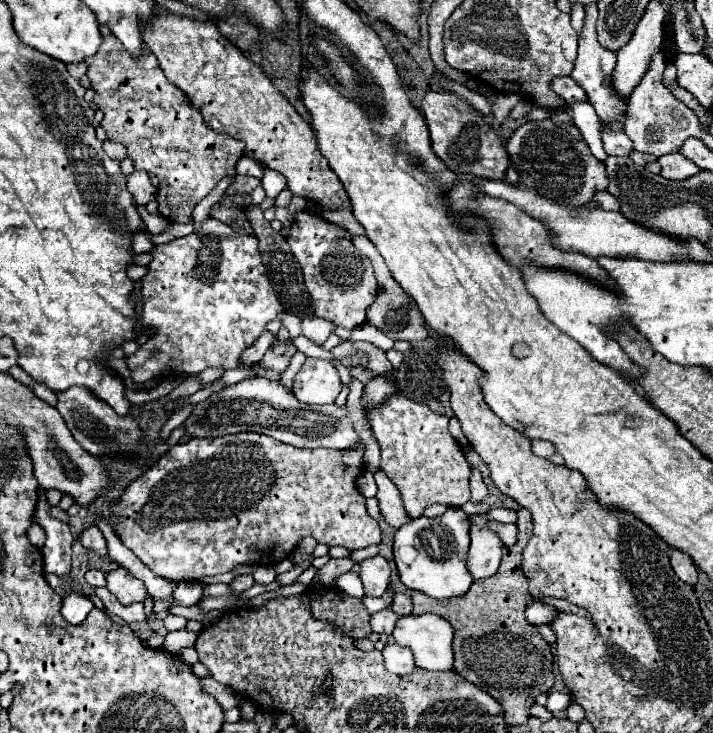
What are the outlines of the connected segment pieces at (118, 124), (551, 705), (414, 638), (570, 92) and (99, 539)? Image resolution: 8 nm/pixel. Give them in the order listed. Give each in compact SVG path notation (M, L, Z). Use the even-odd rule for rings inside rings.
M101 26L101 34L103 44L97 54L85 62L91 88L95 90L95 104L103 112L101 126L107 132L107 140L127 148L135 170L145 170L159 178L161 186L155 198L159 214L173 224L187 224L191 208L205 198L221 178L229 172L235 174L235 164L245 144L227 134L213 132L185 94L165 78L157 58L149 50L145 50L147 54L143 58L133 58L105 26ZM183 200L187 200L187 210L183 210Z
M549 692L549 698L547 698L545 708L549 712L557 714L557 712L565 710L569 704L571 704L571 694L567 694L567 692Z
M409 614L409 616L401 616L395 624L393 630L393 638L399 646L411 648L411 652L417 656L417 666L425 668L425 670L453 670L453 648L451 648L451 640L453 640L453 628L447 620L443 620L441 616L435 614Z
M569 76L555 78L555 80L551 82L551 90L555 90L557 96L561 96L563 100L567 100L569 104L585 100L585 92L583 92L583 88L581 88L573 78L569 78Z
M89 526L81 532L79 542L87 548L87 550L95 550L97 554L107 554L107 546L105 546L105 538L101 534L101 530L97 526Z

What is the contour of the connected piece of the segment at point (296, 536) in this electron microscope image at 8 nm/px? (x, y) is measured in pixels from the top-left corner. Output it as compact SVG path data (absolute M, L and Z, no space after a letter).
M239 432L239 434L231 434L231 436L221 436L221 438L191 438L185 444L177 444L173 446L169 452L165 452L159 462L155 466L151 466L145 474L141 474L137 480L133 480L129 484L129 488L123 492L121 502L113 506L113 514L115 514L115 532L121 538L121 542L145 564L149 566L157 576L175 580L175 582L193 582L199 580L203 576L215 576L215 574L223 574L229 570L235 570L241 564L257 564L257 566L275 566L277 562L285 560L291 556L291 552L297 548L297 544L305 538L305 536L313 536L319 544L327 544L327 546L345 546L347 550L359 550L371 544L379 544L381 542L381 530L375 518L371 518L367 514L365 508L365 498L361 498L359 490L355 488L355 480L359 478L359 474L363 472L363 456L365 456L365 444L357 444L351 446L347 450L331 450L331 448L315 448L315 450L307 450L307 448L295 448L295 446L287 446L283 442L271 440L271 436L263 436L259 432Z

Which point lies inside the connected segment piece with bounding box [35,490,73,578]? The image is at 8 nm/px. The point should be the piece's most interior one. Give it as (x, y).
(57, 551)

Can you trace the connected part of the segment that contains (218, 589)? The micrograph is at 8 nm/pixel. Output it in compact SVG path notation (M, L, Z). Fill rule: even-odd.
M216 583L207 585L204 589L203 596L218 597L231 593L232 589L229 585L223 583Z

